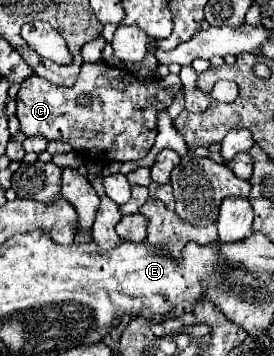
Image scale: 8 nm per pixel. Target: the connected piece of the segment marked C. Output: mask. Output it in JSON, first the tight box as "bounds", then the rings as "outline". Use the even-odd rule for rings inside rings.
{"bounds":[16,61,180,165],"outline":[[[104,61],[84,63],[78,81],[72,87],[58,87],[38,75],[30,75],[16,95],[16,117],[20,121],[20,131],[28,137],[44,135],[48,141],[70,143],[88,163],[104,165],[110,161],[136,161],[144,159],[154,145],[154,113],[158,107],[168,107],[180,87],[180,77],[172,73],[166,79],[152,77],[142,81],[130,71],[110,67]],[[82,95],[90,95],[88,105],[78,103]],[[150,97],[154,97],[156,103],[150,103]]]}

